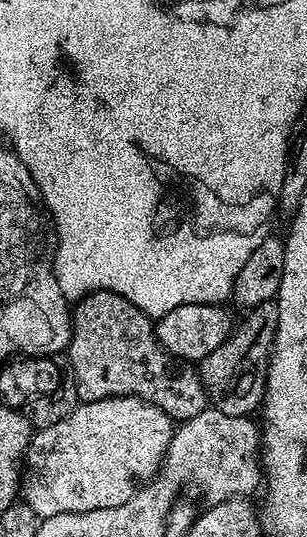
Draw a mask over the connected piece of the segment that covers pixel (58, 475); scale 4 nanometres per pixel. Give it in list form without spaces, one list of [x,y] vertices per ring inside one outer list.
[[[104,398],[94,402],[81,402],[67,417],[59,420],[59,424],[51,424],[47,428],[37,430],[30,437],[29,447],[25,453],[25,461],[23,463],[23,473],[19,478],[20,497],[25,505],[31,508],[31,512],[37,514],[38,519],[59,516],[69,512],[95,512],[103,508],[119,508],[119,504],[127,504],[127,500],[131,500],[131,496],[137,493],[139,487],[148,482],[160,470],[161,461],[165,458],[167,451],[169,451],[174,429],[175,423],[173,419],[167,416],[167,412],[163,412],[158,406],[152,406],[149,402],[144,402],[142,398]]]

